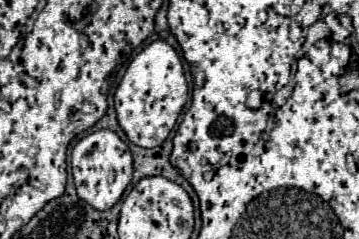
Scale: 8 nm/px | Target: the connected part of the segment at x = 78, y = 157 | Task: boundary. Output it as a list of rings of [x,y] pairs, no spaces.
[[[96,130],[86,138],[82,138],[72,150],[70,164],[78,198],[82,198],[100,212],[110,210],[122,198],[134,172],[134,160],[130,148],[112,130]]]

